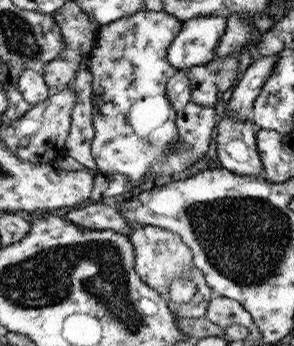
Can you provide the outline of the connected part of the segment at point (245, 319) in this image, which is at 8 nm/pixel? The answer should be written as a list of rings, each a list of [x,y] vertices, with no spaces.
[[[215,294],[207,305],[205,316],[224,330],[235,323],[247,328],[253,322],[250,312],[240,302]]]

